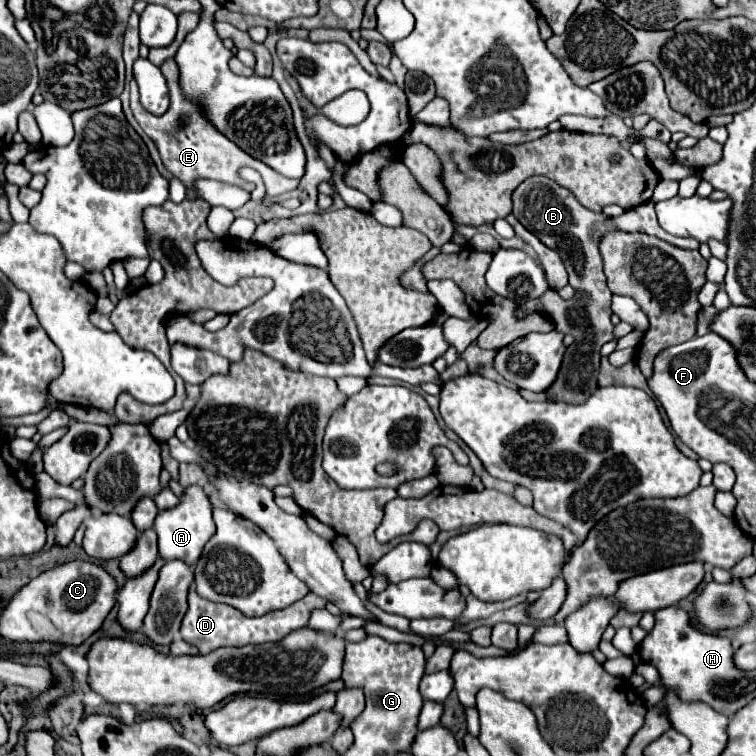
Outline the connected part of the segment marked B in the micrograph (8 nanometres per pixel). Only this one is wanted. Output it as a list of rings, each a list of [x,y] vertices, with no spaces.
[[[533,178],[533,182],[523,182],[515,190],[513,216],[529,232],[533,232],[547,248],[559,252],[559,256],[569,272],[569,284],[577,292],[575,300],[571,300],[573,304],[571,304],[569,300],[563,300],[555,290],[547,290],[541,298],[520,302],[515,316],[523,318],[529,312],[549,316],[555,324],[555,330],[559,330],[563,334],[571,334],[575,338],[575,342],[565,352],[565,358],[563,358],[563,364],[561,364],[561,370],[559,370],[555,384],[545,394],[549,400],[563,400],[569,404],[581,404],[597,388],[597,372],[599,372],[599,358],[601,358],[599,350],[605,342],[613,340],[613,324],[609,320],[613,314],[611,312],[611,296],[613,294],[607,288],[605,274],[603,274],[603,260],[601,260],[601,254],[597,250],[599,236],[603,236],[603,232],[611,232],[611,230],[625,230],[625,232],[645,232],[645,234],[657,236],[673,246],[679,246],[679,248],[699,248],[699,242],[695,238],[679,238],[679,236],[665,232],[657,224],[653,200],[639,204],[631,210],[625,210],[617,218],[609,218],[603,212],[593,212],[593,210],[581,206],[579,200],[567,188],[555,184],[549,178]]]

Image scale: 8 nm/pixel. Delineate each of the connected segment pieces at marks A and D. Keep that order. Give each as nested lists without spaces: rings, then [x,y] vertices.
[[[187,486],[183,496],[179,498],[179,504],[161,510],[155,518],[155,532],[159,536],[159,556],[163,560],[183,560],[187,564],[195,564],[201,556],[201,550],[205,542],[215,534],[215,522],[211,518],[211,500],[199,486]]]
[[[195,588],[189,590],[189,610],[181,624],[181,636],[185,642],[199,648],[199,654],[209,654],[219,646],[245,646],[245,644],[265,644],[265,642],[279,642],[287,632],[293,632],[295,628],[301,628],[307,624],[309,614],[313,608],[325,608],[325,600],[321,596],[315,596],[309,592],[305,598],[293,602],[287,608],[271,610],[259,618],[249,618],[241,610],[229,606],[229,604],[217,604],[211,600],[201,598]]]

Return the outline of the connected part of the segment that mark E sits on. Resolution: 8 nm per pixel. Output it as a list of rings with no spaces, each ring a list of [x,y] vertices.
[[[175,58],[165,60],[161,64],[161,72],[163,72],[163,76],[165,76],[165,80],[169,84],[169,92],[171,92],[171,106],[169,106],[169,110],[163,116],[155,116],[155,114],[147,112],[141,106],[141,102],[139,102],[139,92],[137,92],[135,84],[131,86],[131,110],[133,110],[133,116],[139,122],[139,126],[145,130],[145,134],[157,144],[159,154],[163,158],[163,164],[167,166],[167,170],[175,178],[179,178],[185,186],[191,186],[197,178],[223,180],[223,182],[231,182],[231,184],[237,184],[237,186],[253,192],[255,184],[245,182],[239,176],[239,170],[243,166],[249,166],[249,168],[255,168],[261,174],[265,186],[267,186],[267,194],[269,196],[279,196],[279,194],[291,192],[291,190],[295,190],[299,186],[299,180],[285,178],[279,172],[275,172],[273,168],[269,168],[267,164],[263,164],[261,160],[257,160],[253,156],[247,156],[247,152],[243,152],[227,136],[223,136],[209,122],[209,118],[197,118],[197,104],[187,100],[183,90],[181,90],[181,86],[179,86],[179,68],[177,68]]]

